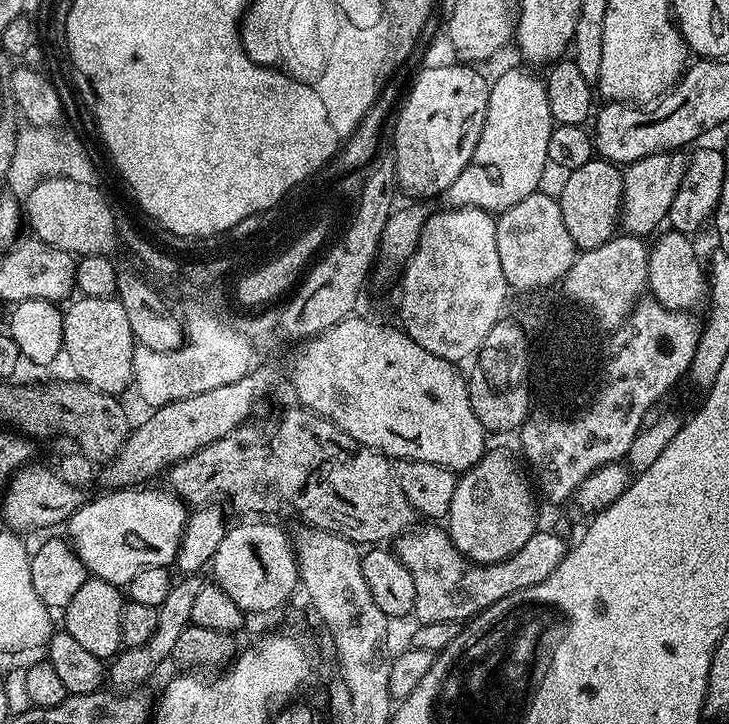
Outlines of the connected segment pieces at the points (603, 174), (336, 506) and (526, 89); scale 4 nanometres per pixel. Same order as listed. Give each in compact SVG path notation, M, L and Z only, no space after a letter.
M594 158L586 162L586 166L578 166L578 170L570 172L558 199L562 222L566 222L566 231L570 233L577 249L602 246L602 242L617 235L623 189L624 178L621 169L610 160Z
M295 406L296 408L288 408L280 416L280 421L272 428L272 436L260 424L252 424L253 422L245 422L236 428L230 434L226 434L226 438L218 438L218 442L210 442L210 446L202 446L202 450L198 450L194 454L190 454L184 460L179 460L173 464L167 473L166 479L169 480L171 491L179 496L188 506L208 506L213 502L224 502L220 500L229 500L234 507L240 512L276 512L279 508L289 508L292 512L297 512L304 519L303 523L309 528L321 528L327 532L338 534L342 538L352 541L357 546L380 546L389 540L395 541L404 535L417 523L418 513L416 509L410 506L410 502L406 498L406 494L402 494L402 486L396 480L396 470L393 461L389 457L384 456L381 452L375 452L372 448L367 448L358 443L354 438L350 438L350 434L346 434L332 420L327 420L324 416L312 412L309 408L303 406Z
M519 67L506 69L497 80L491 81L482 138L478 138L466 170L454 178L446 193L447 203L453 208L480 208L499 214L510 206L518 206L522 198L537 191L542 168L548 162L554 121L544 80L532 73L535 71Z

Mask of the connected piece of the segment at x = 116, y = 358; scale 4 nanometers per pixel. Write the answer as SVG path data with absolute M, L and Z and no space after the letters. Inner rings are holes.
M80 296L73 299L67 307L63 309L63 355L66 360L68 356L68 364L72 367L71 375L81 384L89 384L94 390L104 392L108 396L119 397L120 392L126 391L127 388L129 391L132 384L134 350L138 345L130 330L130 321L126 318L122 302L110 296Z

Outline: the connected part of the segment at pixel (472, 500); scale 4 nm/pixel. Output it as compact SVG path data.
M487 449L474 467L459 475L450 500L446 531L455 548L475 564L493 564L512 556L538 530L536 496L531 491L510 449Z

